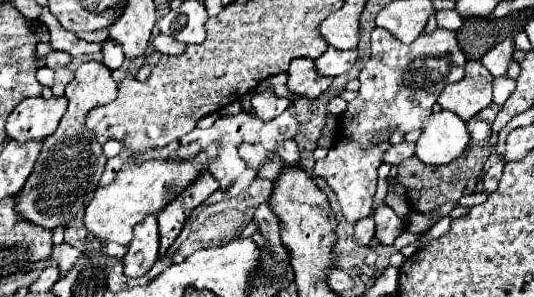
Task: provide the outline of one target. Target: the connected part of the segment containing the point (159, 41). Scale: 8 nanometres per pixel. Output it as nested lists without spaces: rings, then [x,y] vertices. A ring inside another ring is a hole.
[[[158,34],[152,38],[152,48],[162,54],[180,54],[180,50],[184,50],[180,42],[176,42],[174,38],[168,38],[164,34]]]

